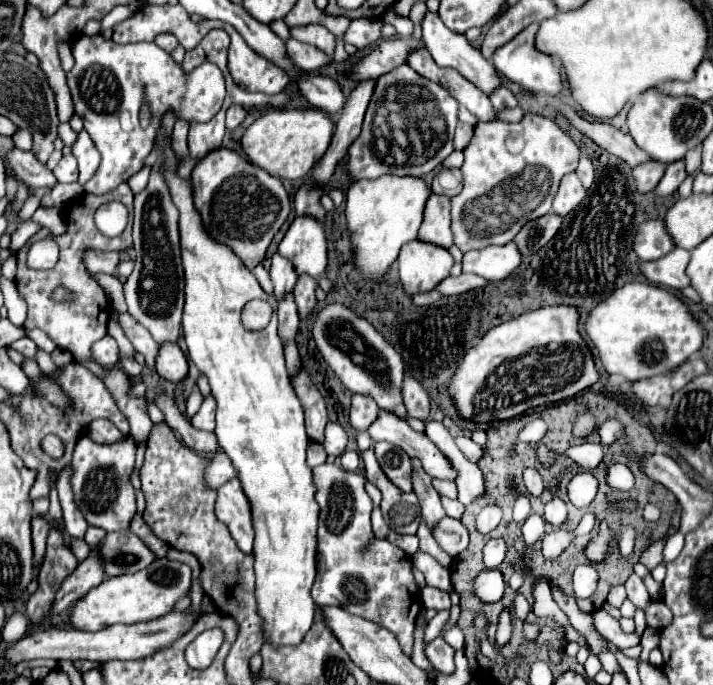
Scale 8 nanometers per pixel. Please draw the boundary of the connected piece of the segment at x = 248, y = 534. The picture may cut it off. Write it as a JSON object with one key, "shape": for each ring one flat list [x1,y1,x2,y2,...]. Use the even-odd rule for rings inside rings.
{"shape":[[238,478,228,480,220,488,216,488,216,516,220,522,224,522,236,540,238,548,244,554,252,552,254,542,254,528,252,528,252,514,250,514,250,502,246,500,242,486]]}

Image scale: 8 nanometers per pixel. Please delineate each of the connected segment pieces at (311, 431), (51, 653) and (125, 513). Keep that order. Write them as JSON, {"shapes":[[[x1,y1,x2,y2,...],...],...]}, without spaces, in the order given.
{"shapes":[[[300,366,298,374,292,378,292,386,296,396,300,398,306,414,306,430,312,442,322,444,324,442,324,426,328,422,328,412,322,394,318,388,312,384,310,374]],[[192,610,184,612,170,612,166,616,148,620,148,622,138,622,138,624,116,624,108,626,100,632,82,632,82,630,58,630,58,628,42,628,26,634,12,646,4,648,2,658,6,664,18,664,24,660,34,660,34,658,52,658,52,660,98,660,98,662,108,662,108,660,138,660,152,656,156,650,168,648,176,638,182,638,186,634,200,614]],[[86,434,78,440,72,460,70,484,74,492,74,502,90,526,104,528,106,532,128,530,130,520,136,514,136,498,130,484,136,448,138,446,132,434,126,434,120,442,112,444,96,444]]]}

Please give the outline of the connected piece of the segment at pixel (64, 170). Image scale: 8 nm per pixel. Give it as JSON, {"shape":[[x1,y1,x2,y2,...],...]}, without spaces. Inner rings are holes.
{"shape":[[72,154,64,156,62,162,54,168,54,176,58,182,76,182,78,180,78,168,76,168,76,158]]}

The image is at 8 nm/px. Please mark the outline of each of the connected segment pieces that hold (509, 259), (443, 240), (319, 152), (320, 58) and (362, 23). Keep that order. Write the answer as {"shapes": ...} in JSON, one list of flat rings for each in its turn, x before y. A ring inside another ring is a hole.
{"shapes":[[[514,242,466,252,462,260,464,272,472,272,488,280,506,280,520,264,522,254]],[[432,194,424,208,424,222,418,232,418,240,450,248,452,230,450,230,450,198]],[[320,108,272,110,246,128,240,146,246,160,282,180,304,178,330,146,334,124]],[[288,40,286,46,288,46,288,54,294,60,294,64,298,68,306,70,306,72,332,64,332,58,328,54,324,54,322,50,318,50,316,46,312,46,312,44,304,44,304,42,298,42,298,40]],[[360,18,352,20,346,32,346,42,354,44,358,50,364,50,382,40,382,18]]]}

